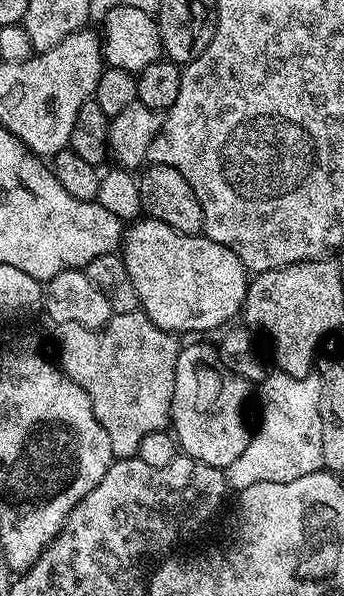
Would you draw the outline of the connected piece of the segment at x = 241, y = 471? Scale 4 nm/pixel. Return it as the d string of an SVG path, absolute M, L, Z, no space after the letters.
M273 370L271 374L261 384L261 425L255 428L250 435L249 445L231 462L229 468L224 469L225 478L230 489L240 490L247 486L255 486L255 482L295 482L295 478L303 478L303 474L322 471L323 468L323 421L319 418L319 386L321 385L320 375L310 374L307 378L291 378L291 374Z

